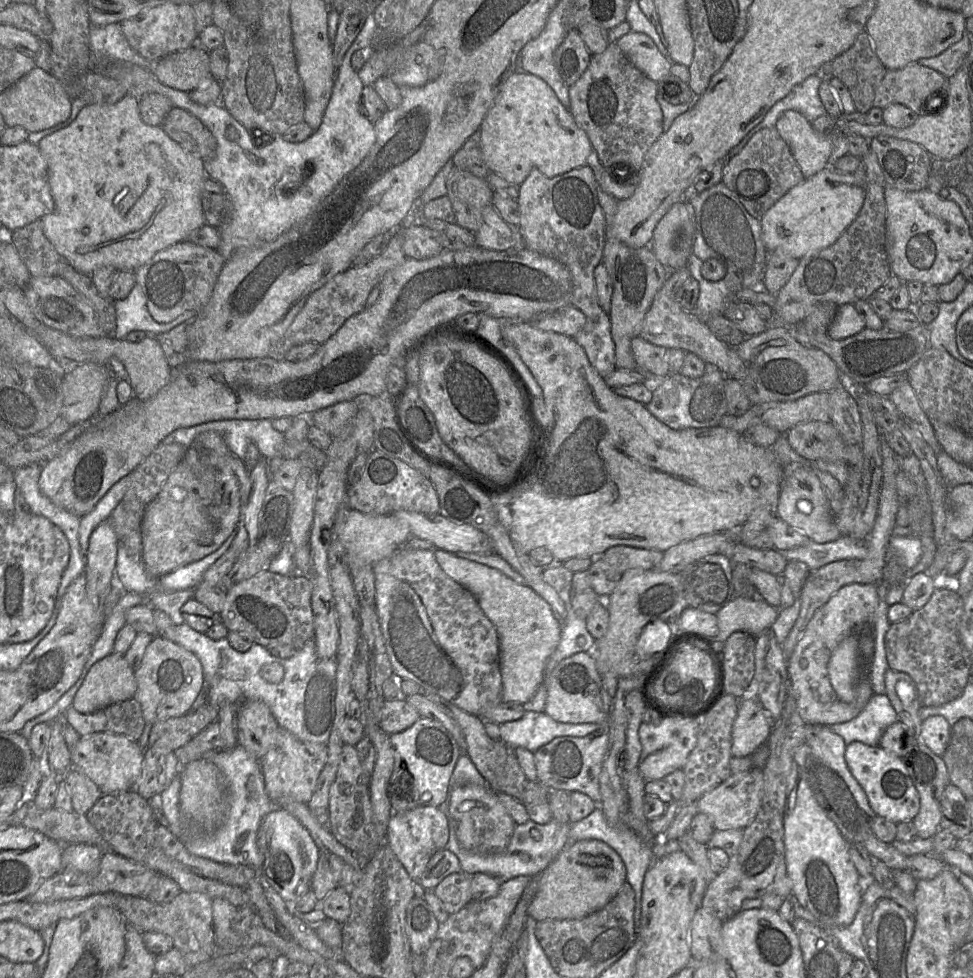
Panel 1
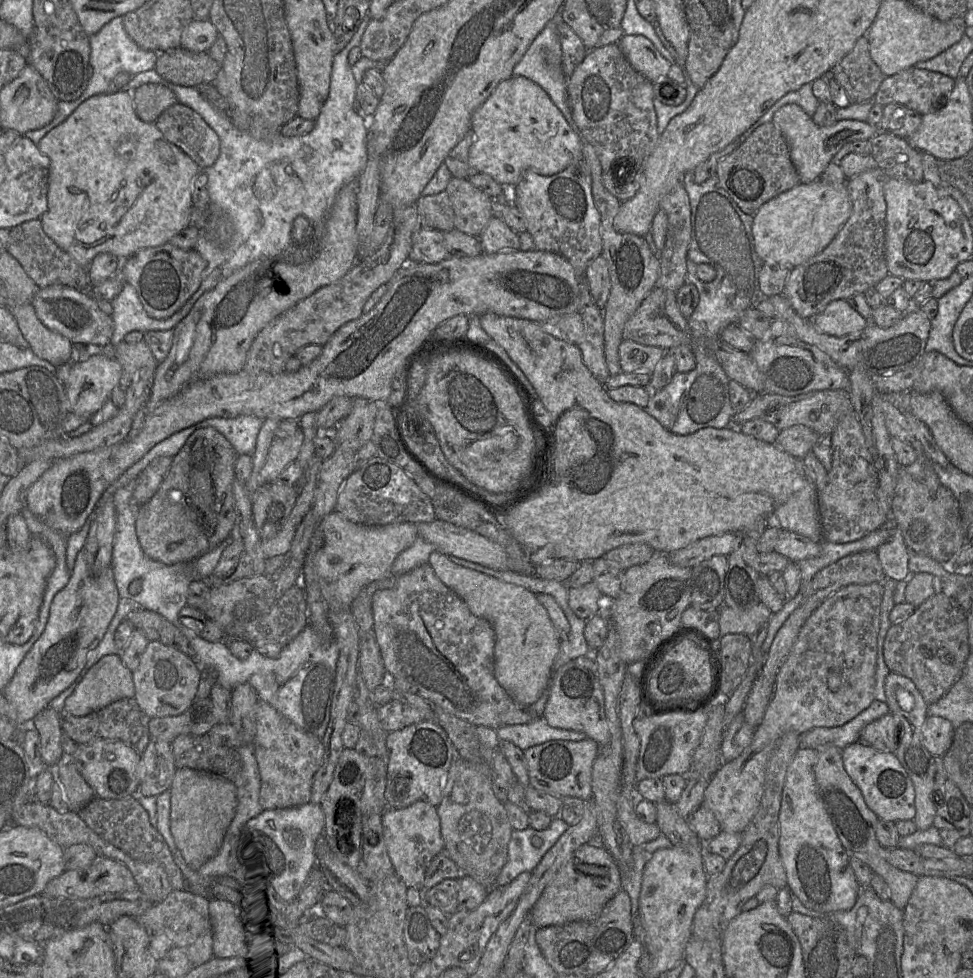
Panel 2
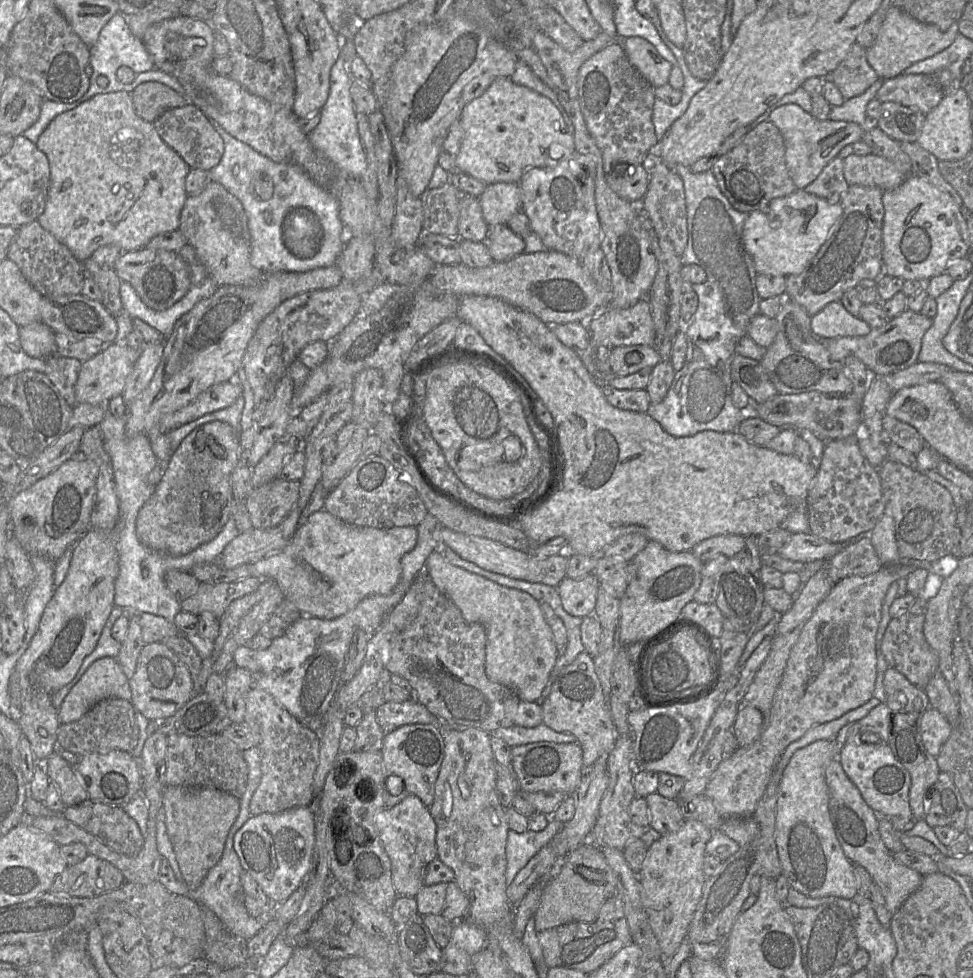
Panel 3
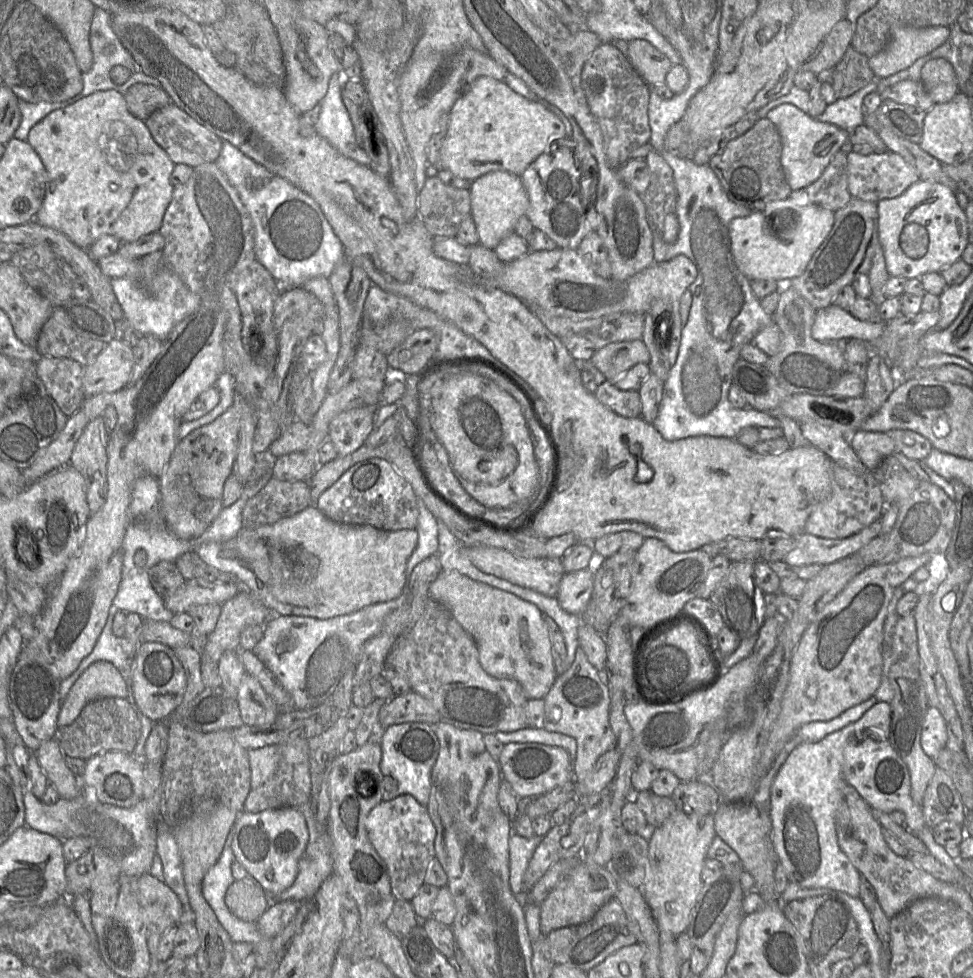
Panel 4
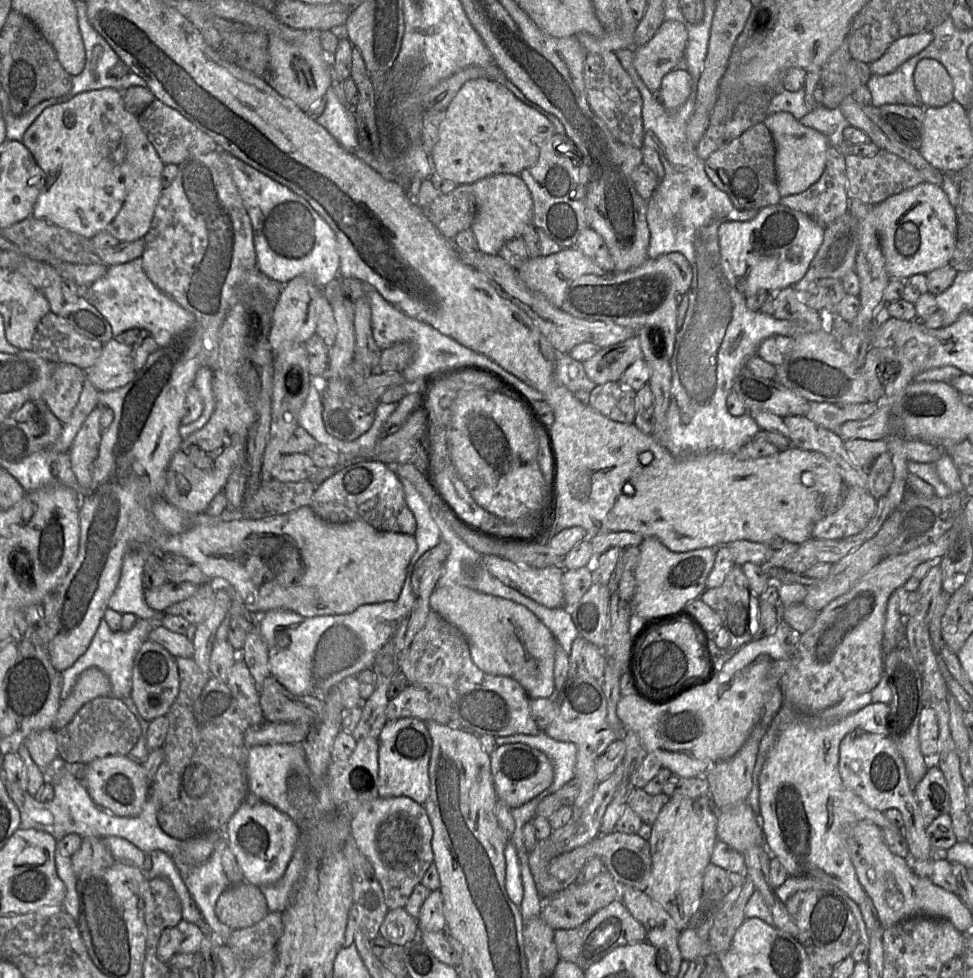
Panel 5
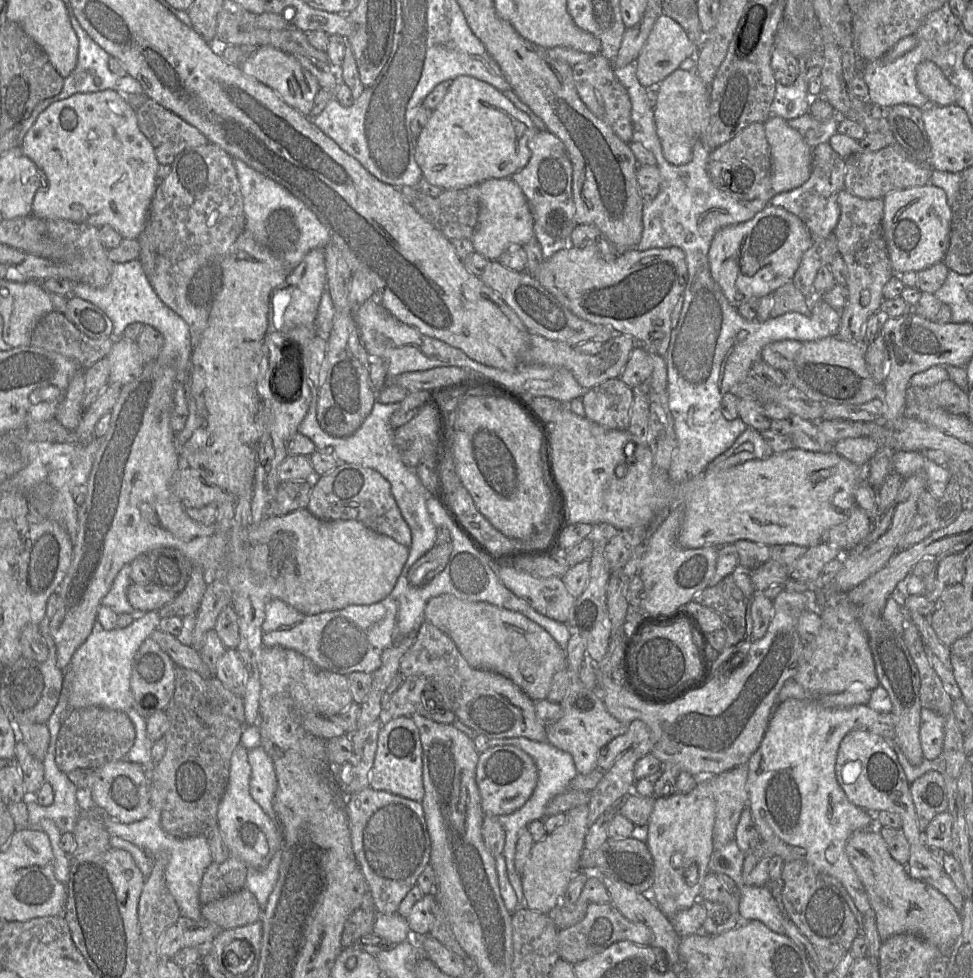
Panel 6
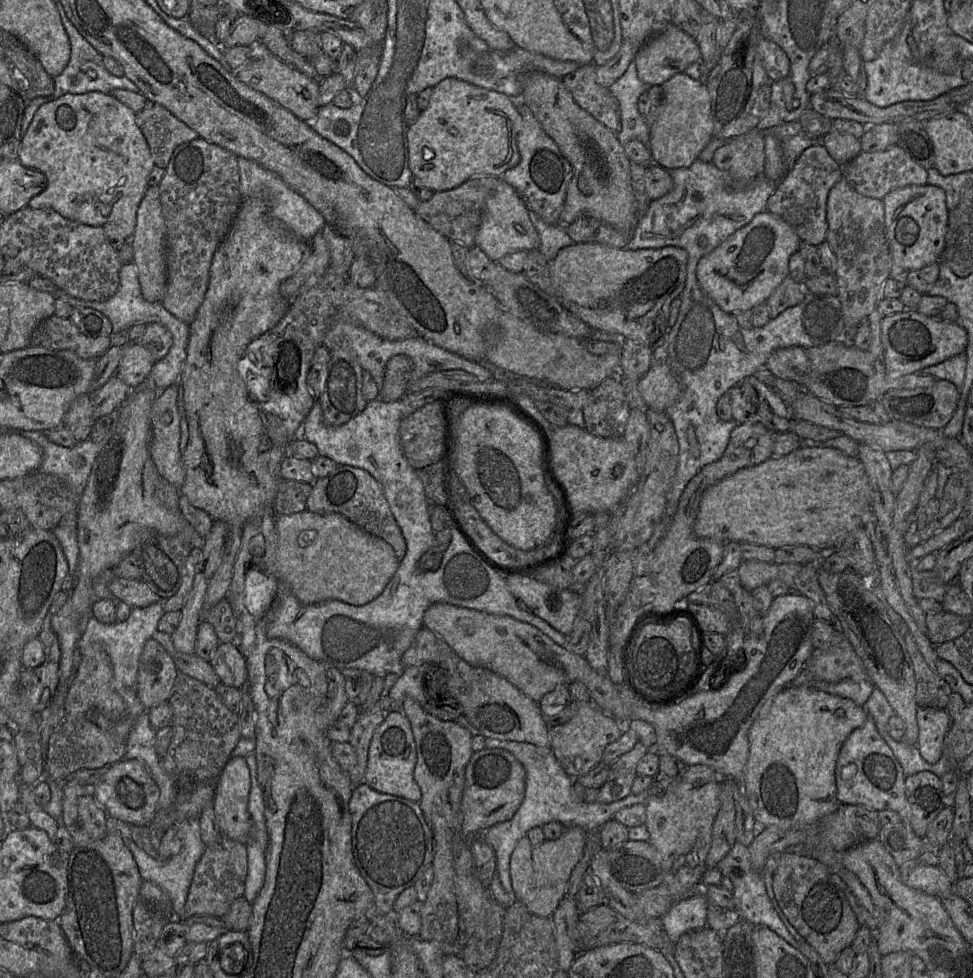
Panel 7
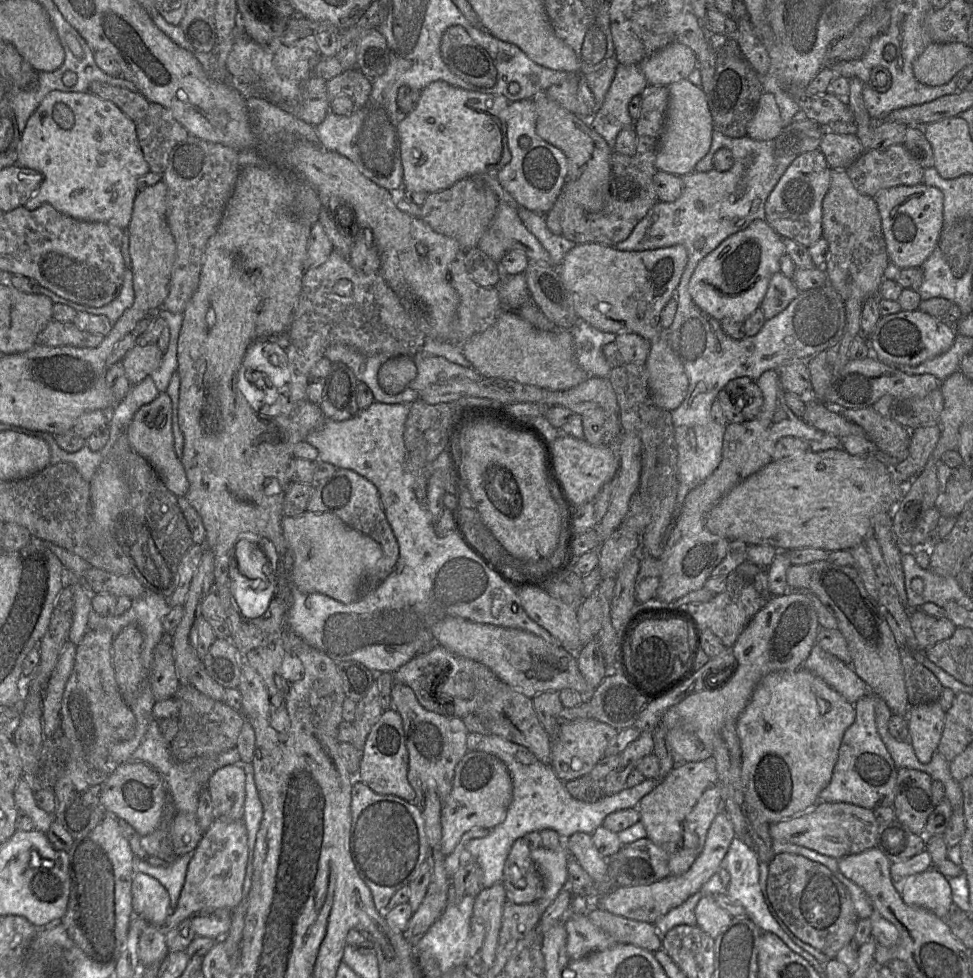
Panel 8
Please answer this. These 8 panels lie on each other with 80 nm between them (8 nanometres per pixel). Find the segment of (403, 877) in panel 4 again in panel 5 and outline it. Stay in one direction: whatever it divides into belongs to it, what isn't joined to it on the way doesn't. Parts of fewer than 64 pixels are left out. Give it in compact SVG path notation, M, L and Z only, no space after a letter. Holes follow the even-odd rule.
M407 796L377 797L366 802L351 822L351 833L362 854L370 861L389 910L404 908L414 888L433 863L433 829L423 805Z

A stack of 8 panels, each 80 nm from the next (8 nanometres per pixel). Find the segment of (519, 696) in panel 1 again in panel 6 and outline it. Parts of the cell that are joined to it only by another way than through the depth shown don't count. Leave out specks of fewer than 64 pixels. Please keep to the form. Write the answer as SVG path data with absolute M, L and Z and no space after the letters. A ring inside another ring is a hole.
M441 594L427 602L425 620L453 640L471 667L507 677L534 702L547 698L554 674L566 668L566 651L544 628L519 612Z

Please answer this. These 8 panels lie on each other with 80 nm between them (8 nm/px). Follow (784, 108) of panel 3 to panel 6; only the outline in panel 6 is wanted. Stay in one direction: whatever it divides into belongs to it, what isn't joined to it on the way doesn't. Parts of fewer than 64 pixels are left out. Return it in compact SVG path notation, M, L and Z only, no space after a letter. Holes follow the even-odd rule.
M771 116L764 126L771 150L774 192L779 194L800 187L811 174L812 147L782 117Z

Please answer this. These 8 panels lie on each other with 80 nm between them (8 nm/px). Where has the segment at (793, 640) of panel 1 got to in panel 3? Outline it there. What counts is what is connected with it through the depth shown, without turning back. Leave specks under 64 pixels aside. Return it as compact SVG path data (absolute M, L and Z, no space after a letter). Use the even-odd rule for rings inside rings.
M869 536L848 545L826 563L828 576L834 585L849 576L874 574L882 567Z

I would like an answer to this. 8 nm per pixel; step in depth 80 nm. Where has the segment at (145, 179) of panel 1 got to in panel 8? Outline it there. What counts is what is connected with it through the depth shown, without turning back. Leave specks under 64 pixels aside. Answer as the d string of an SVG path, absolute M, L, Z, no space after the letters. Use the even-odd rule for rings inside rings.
M55 90L43 98L20 134L17 164L43 176L38 190L27 200L24 207L34 210L43 204L49 204L60 213L77 220L113 223L127 229L138 194L137 181L150 170L138 142L136 122L127 117L113 102L89 91Z

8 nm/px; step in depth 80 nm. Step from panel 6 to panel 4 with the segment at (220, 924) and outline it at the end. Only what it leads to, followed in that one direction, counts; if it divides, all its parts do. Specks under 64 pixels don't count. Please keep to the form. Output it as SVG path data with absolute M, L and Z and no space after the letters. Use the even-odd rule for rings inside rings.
M234 881L225 894L230 912L241 920L256 922L269 908L270 897L251 881Z

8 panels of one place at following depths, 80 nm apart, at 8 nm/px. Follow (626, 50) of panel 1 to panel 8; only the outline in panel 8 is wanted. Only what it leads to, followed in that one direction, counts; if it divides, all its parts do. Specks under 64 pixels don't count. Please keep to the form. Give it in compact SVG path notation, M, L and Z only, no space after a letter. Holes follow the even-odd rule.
M674 41L637 65L649 85L669 86L686 79L697 67L698 58L690 47Z

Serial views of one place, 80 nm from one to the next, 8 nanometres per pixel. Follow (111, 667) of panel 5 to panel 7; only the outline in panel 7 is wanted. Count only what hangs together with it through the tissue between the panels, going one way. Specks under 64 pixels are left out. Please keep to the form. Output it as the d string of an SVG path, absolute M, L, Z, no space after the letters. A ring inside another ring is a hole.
M156 602L145 608L132 608L129 618L122 622L104 624L94 616L90 616L87 627L77 644L80 655L81 649L90 644L98 643L104 647L112 663L114 689L126 705L126 715L134 721L140 714L147 712L140 703L135 689L139 658L146 641L157 631L158 622L164 614L162 602Z

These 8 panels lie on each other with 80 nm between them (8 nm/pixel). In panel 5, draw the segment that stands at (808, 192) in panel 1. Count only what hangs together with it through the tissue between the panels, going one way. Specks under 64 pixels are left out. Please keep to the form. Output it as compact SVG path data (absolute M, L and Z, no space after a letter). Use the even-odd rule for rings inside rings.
M780 203L759 210L749 221L728 221L718 230L721 264L729 281L746 297L760 289L776 293L806 274L823 242L825 228L808 215Z

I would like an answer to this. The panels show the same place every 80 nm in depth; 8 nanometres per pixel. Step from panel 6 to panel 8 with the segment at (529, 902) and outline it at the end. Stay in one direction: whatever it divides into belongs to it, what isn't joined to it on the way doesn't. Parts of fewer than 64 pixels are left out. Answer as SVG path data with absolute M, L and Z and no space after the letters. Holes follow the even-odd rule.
M565 845L556 850L542 846L530 850L530 857L540 873L543 884L543 896L535 903L547 908L556 898L567 880L567 862L571 857Z

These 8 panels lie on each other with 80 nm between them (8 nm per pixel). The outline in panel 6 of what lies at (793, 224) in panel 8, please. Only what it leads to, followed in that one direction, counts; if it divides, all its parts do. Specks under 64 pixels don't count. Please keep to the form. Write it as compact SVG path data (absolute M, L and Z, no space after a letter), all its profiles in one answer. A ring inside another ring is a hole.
M828 141L813 147L812 170L809 179L798 188L775 194L769 204L782 207L798 216L814 241L826 238L833 233L839 221L841 210L838 195L845 189L845 165L845 159L831 148Z

